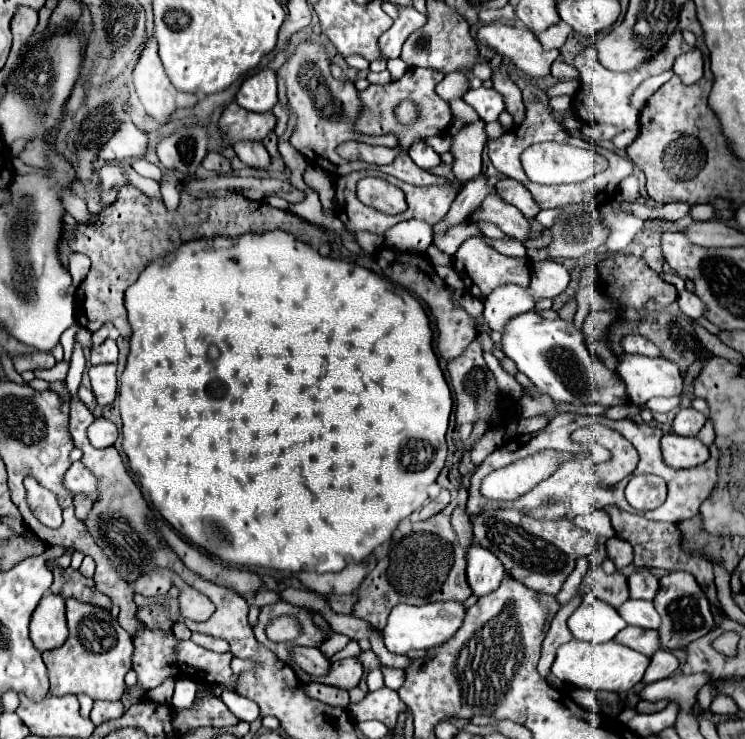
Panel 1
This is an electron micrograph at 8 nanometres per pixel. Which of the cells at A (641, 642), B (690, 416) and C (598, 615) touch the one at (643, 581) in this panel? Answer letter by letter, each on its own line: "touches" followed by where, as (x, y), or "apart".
A: apart
B: apart
C: apart

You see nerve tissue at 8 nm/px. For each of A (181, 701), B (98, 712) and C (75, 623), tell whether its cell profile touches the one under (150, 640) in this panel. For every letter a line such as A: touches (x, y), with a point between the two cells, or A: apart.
A: touches (188, 677)
B: apart
C: touches (133, 653)

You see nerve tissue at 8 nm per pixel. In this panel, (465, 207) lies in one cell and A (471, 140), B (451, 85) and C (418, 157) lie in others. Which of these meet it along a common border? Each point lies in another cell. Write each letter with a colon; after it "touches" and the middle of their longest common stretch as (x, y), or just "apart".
A: touches (471, 178)
B: apart
C: apart

